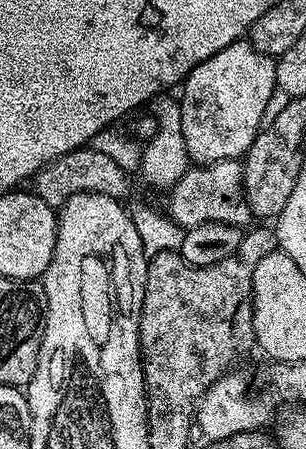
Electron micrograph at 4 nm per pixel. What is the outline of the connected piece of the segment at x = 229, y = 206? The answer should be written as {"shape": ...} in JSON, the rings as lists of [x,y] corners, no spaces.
{"shape":[[[235,159],[190,166],[189,170],[183,173],[183,177],[179,177],[179,181],[171,188],[168,195],[168,218],[182,229],[204,223],[222,223],[244,228],[245,222],[251,219],[249,200],[245,193],[243,167]]]}

